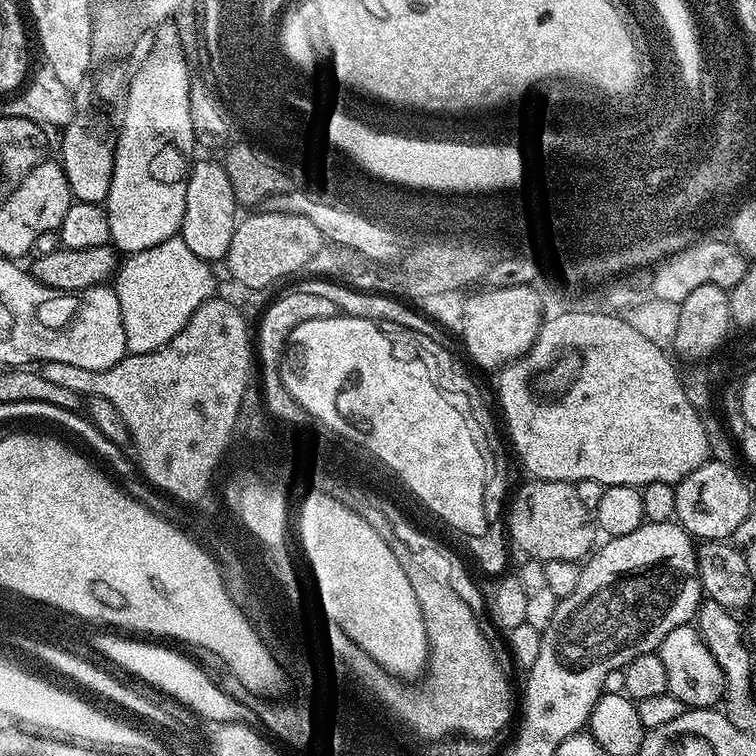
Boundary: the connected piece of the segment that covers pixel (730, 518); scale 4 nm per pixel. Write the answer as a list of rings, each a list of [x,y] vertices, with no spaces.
[[[712,458],[676,485],[675,519],[697,541],[728,540],[738,530],[742,518],[746,518],[753,498],[743,478],[730,465]]]

